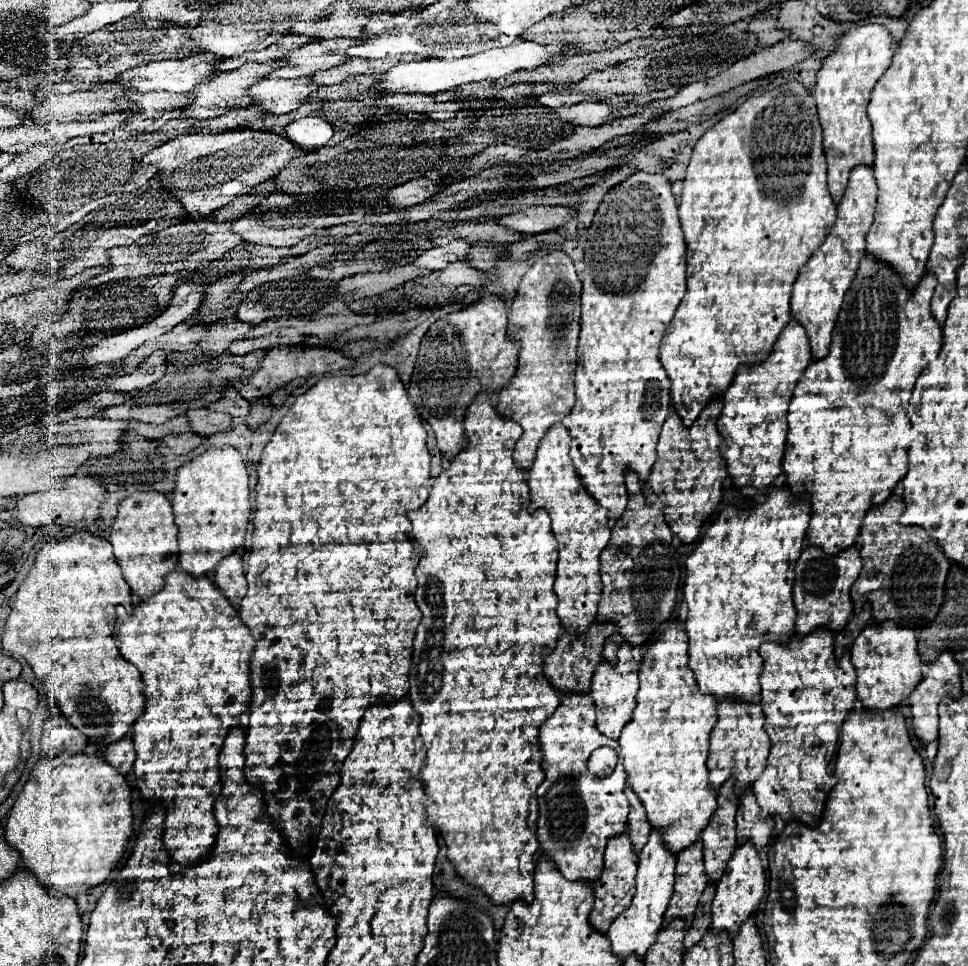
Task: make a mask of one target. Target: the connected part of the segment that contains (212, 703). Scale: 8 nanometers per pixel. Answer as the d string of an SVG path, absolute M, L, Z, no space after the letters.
M171 570L165 576L165 586L151 598L133 604L131 612L127 612L125 606L115 608L115 646L127 662L137 666L145 684L145 710L133 726L137 752L133 772L143 798L163 804L163 842L171 854L171 868L173 872L185 872L189 866L205 860L215 842L217 820L213 816L213 802L221 792L217 756L225 736L239 724L239 716L247 712L247 702L251 700L249 658L255 648L255 638L247 626L243 626L231 602L205 574L203 578L191 578L183 574L183 570Z

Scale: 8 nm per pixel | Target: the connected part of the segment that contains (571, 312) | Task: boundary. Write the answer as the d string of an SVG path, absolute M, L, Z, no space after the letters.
M549 252L533 262L509 306L509 334L521 340L519 364L511 382L497 396L499 414L515 420L523 428L513 458L527 470L535 460L535 450L549 426L563 420L575 404L573 372L577 362L577 336L581 314L581 282L573 260L565 252Z

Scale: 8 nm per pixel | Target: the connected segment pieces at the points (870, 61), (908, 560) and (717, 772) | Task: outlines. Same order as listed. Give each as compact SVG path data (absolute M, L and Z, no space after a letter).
M863 24L835 38L835 48L821 60L817 84L813 88L819 122L823 128L823 148L829 164L829 192L835 202L849 180L849 170L873 162L873 134L867 118L871 90L893 58L893 36L883 24Z
M891 494L883 504L873 506L871 512L865 514L861 534L857 538L863 570L865 572L881 572L883 584L879 590L861 594L853 586L853 600L855 600L855 612L861 608L863 602L871 602L873 608L873 620L895 620L901 626L923 626L931 622L943 602L943 590L945 590L945 578L949 570L949 560L943 554L939 542L929 538L929 534L919 526L903 526L899 522L901 514L905 510L905 502L901 496Z
M725 698L719 702L717 712L719 712L719 720L715 724L715 728L711 730L711 746L709 746L709 782L715 790L719 790L719 786L727 780L727 778L735 778L735 792L741 794L747 786L751 786L757 776L763 772L765 764L767 764L767 756L769 756L769 736L763 728L765 724L765 716L761 710L761 702L743 702L743 700L735 700L735 698Z

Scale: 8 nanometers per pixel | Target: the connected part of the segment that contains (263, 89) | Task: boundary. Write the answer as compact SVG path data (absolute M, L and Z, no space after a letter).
M309 78L299 80L257 80L247 94L253 100L253 106L271 112L271 114L287 114L297 110L301 102L315 92L317 86L309 82Z

